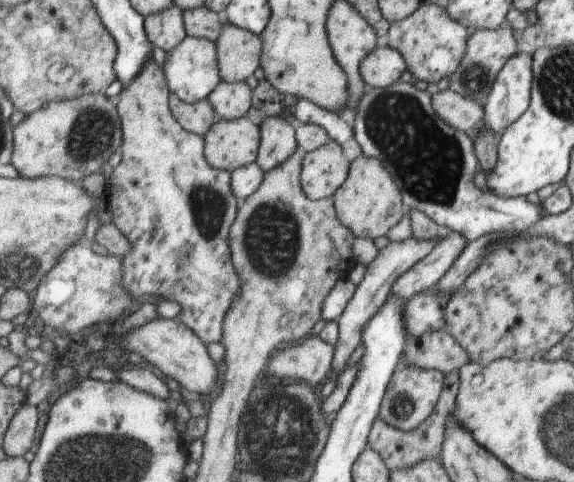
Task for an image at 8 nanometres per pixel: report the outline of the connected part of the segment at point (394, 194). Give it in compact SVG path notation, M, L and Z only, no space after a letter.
M362 154L351 161L350 174L347 175L342 186L335 191L332 199L339 223L342 223L343 227L351 227L351 232L359 238L372 241L385 236L385 233L403 217L401 190L393 177L377 159Z

